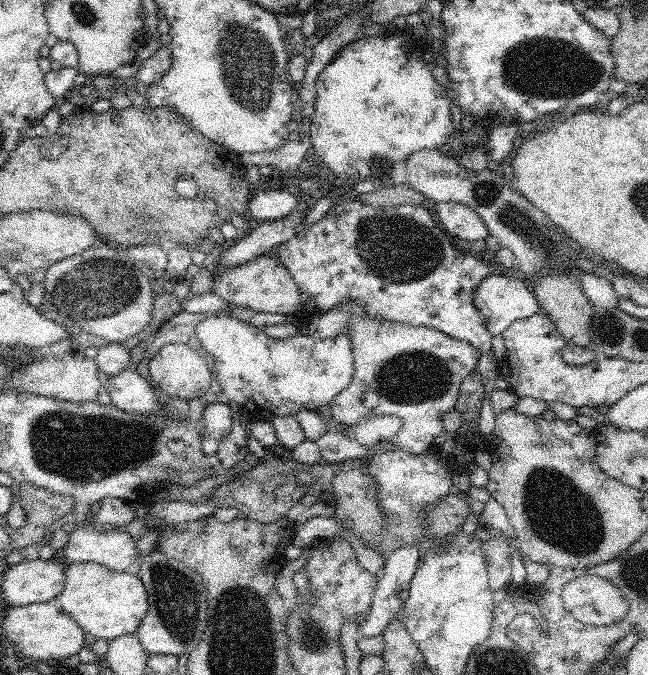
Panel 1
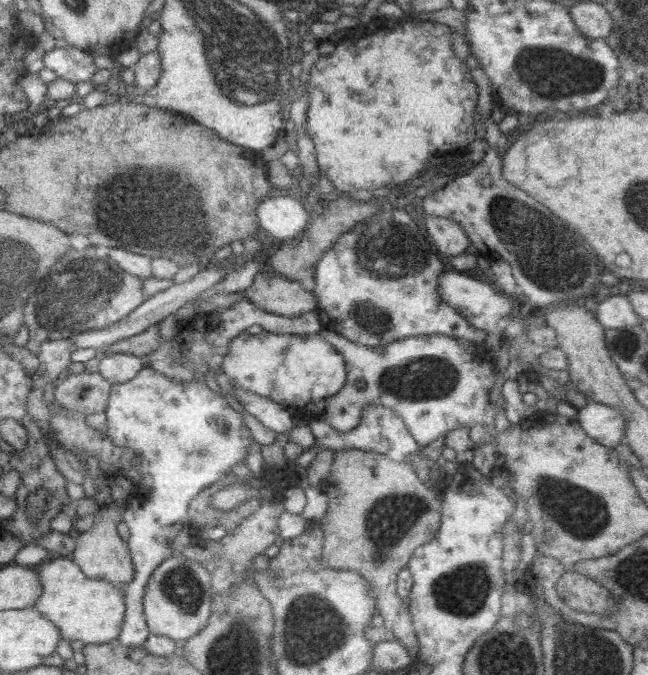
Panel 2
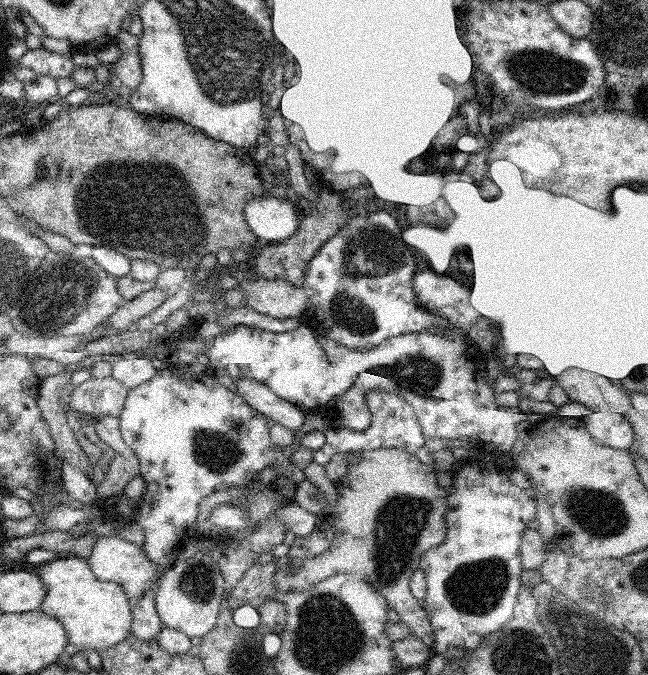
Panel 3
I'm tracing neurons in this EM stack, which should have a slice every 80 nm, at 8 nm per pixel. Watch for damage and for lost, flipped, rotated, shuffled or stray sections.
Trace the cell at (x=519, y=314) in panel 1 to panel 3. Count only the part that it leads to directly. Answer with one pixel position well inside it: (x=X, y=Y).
(x=441, y=296)

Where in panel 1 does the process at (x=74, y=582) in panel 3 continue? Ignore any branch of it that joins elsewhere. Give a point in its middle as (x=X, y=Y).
(x=107, y=604)

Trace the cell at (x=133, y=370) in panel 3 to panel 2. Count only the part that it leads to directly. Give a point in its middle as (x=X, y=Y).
(x=118, y=369)

